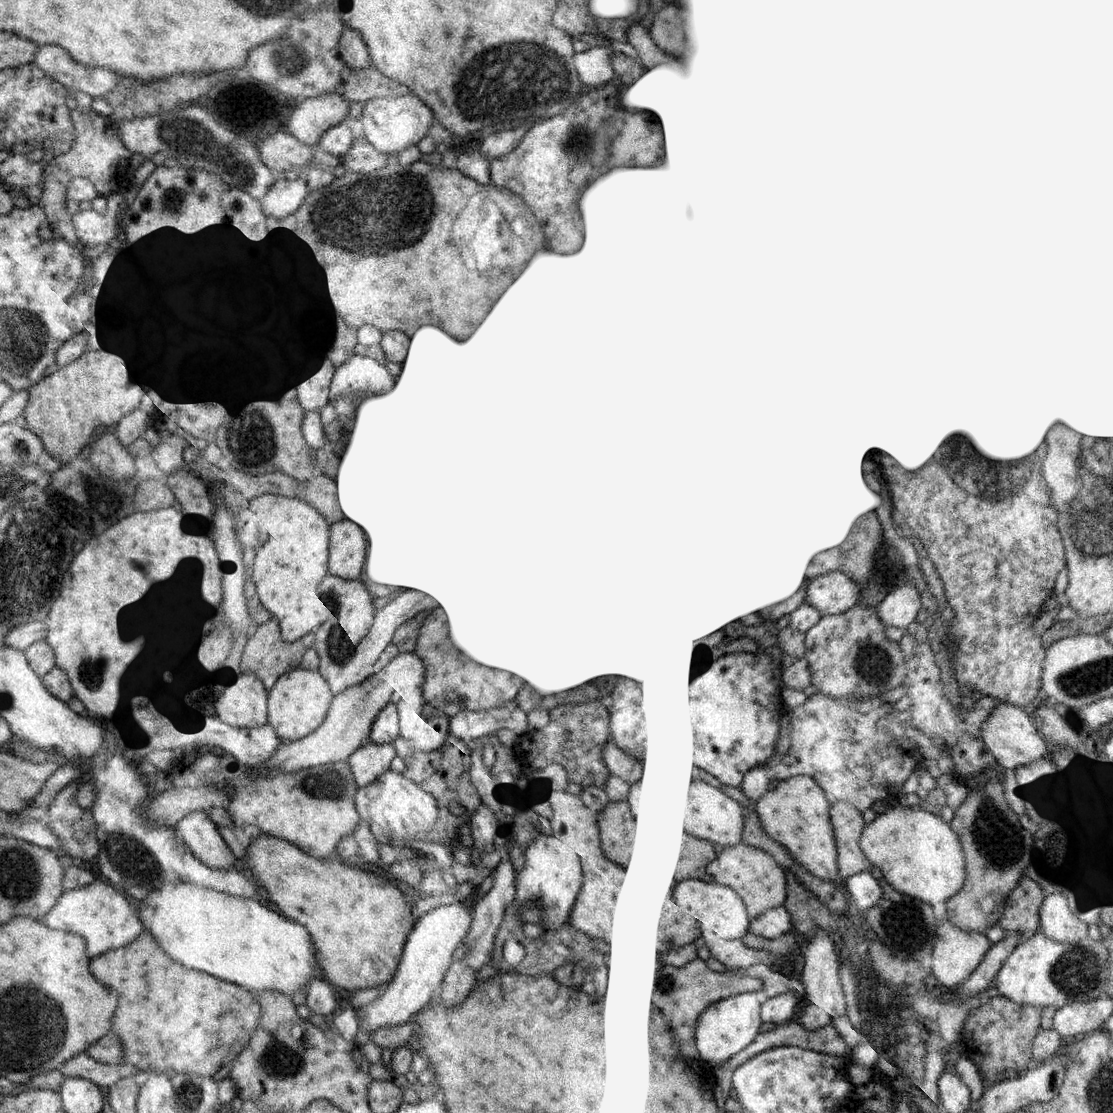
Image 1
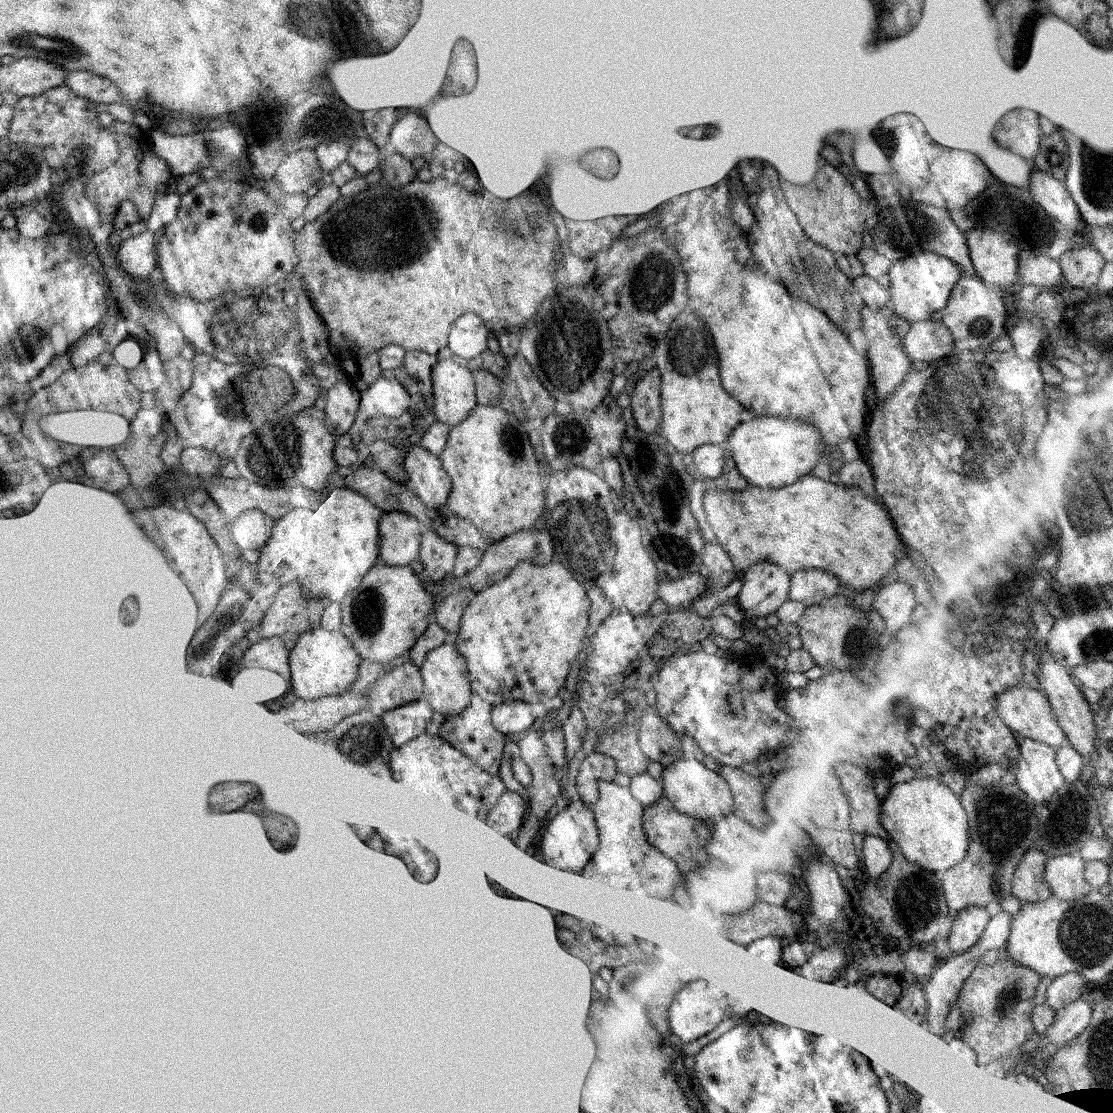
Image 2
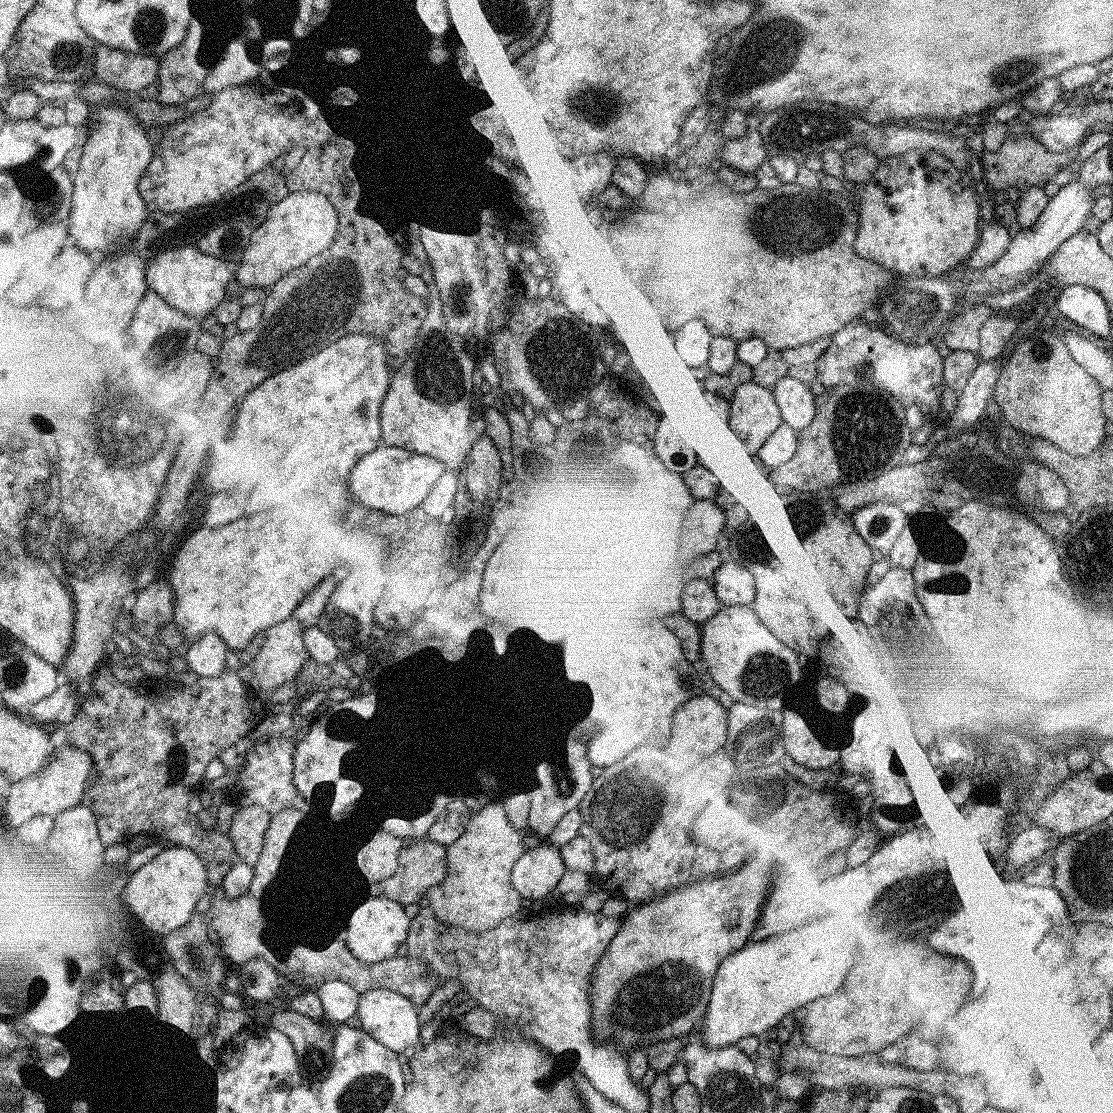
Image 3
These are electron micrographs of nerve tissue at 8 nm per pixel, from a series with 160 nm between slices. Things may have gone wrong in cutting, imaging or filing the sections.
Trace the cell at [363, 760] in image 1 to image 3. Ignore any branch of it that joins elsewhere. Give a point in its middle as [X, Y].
[713, 775]

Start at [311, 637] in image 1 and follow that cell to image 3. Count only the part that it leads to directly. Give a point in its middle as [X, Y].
[840, 653]

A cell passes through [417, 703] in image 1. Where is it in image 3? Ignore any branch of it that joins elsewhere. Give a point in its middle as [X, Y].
[699, 729]

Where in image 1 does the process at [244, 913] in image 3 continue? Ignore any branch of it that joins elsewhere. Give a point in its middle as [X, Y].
[683, 994]

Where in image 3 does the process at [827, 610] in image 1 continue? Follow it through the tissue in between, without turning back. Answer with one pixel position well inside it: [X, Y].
[308, 610]

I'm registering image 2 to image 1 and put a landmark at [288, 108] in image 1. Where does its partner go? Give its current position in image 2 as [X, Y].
[323, 126]

